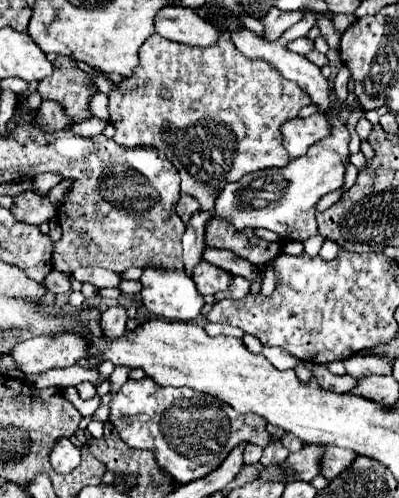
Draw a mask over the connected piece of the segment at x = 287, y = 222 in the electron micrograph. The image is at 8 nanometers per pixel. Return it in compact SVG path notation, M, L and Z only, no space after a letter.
M336 95L334 109L328 113L332 133L326 139L314 143L304 157L292 159L286 167L262 169L244 175L236 183L228 183L214 203L214 217L228 221L236 227L236 231L258 227L276 231L284 241L306 241L308 237L314 237L318 233L314 217L318 201L344 183L344 163L348 161L350 133L348 127L336 117L336 113L342 111L340 105L342 99Z

